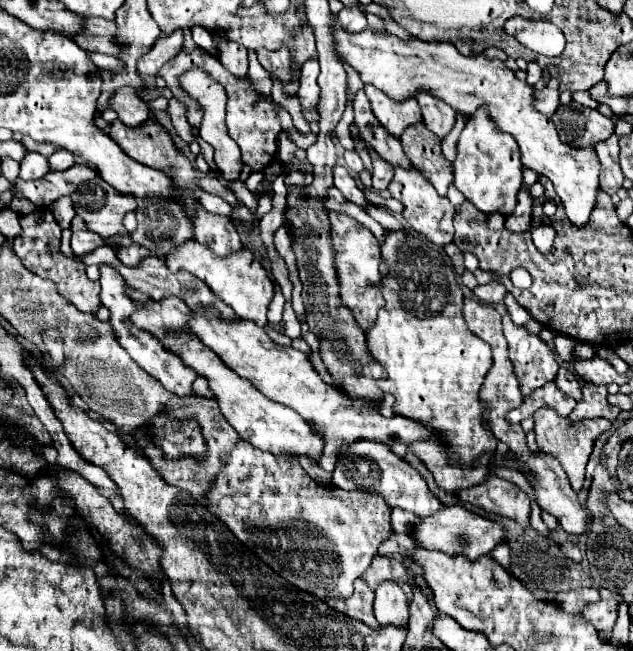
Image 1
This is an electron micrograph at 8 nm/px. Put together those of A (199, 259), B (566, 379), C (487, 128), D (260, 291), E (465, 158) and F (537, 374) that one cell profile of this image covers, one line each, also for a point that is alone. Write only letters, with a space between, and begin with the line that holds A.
A D
B
C E
F

